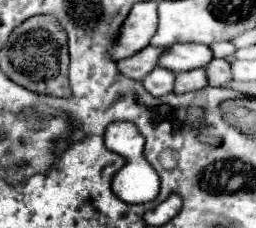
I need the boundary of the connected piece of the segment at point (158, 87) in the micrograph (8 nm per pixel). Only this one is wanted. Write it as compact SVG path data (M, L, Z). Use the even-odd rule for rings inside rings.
M158 66L150 76L146 76L146 80L142 80L142 84L152 96L164 96L174 88L174 72Z

